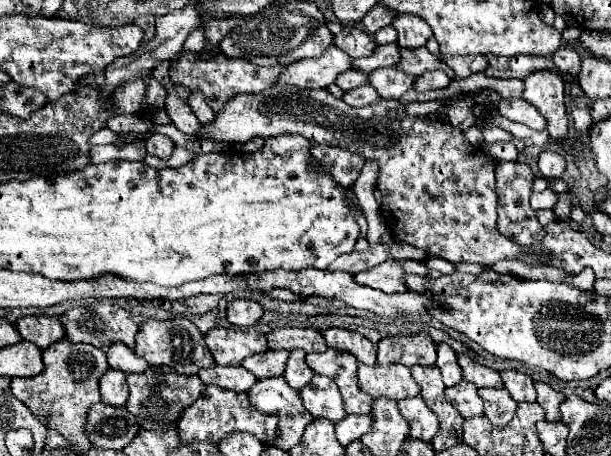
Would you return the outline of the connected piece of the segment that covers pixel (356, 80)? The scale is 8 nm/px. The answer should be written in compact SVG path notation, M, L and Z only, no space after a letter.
M353 70L353 72L343 72L337 80L335 80L335 84L341 88L341 90L353 90L353 88L357 88L357 86L367 86L369 84L369 80L367 80L367 74L363 74L363 72L359 72L359 70Z

